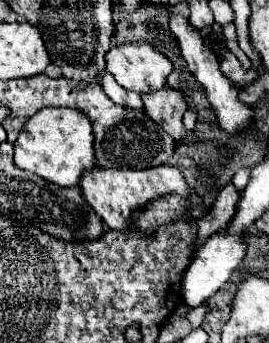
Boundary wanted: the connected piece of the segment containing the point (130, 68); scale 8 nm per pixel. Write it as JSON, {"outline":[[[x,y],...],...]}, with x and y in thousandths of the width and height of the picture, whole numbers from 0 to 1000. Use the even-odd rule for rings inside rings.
{"outline":[[[561,120],[428,131],[405,143],[390,184],[450,254],[509,271],[613,254],[613,230],[643,201],[621,155],[584,143]]]}

